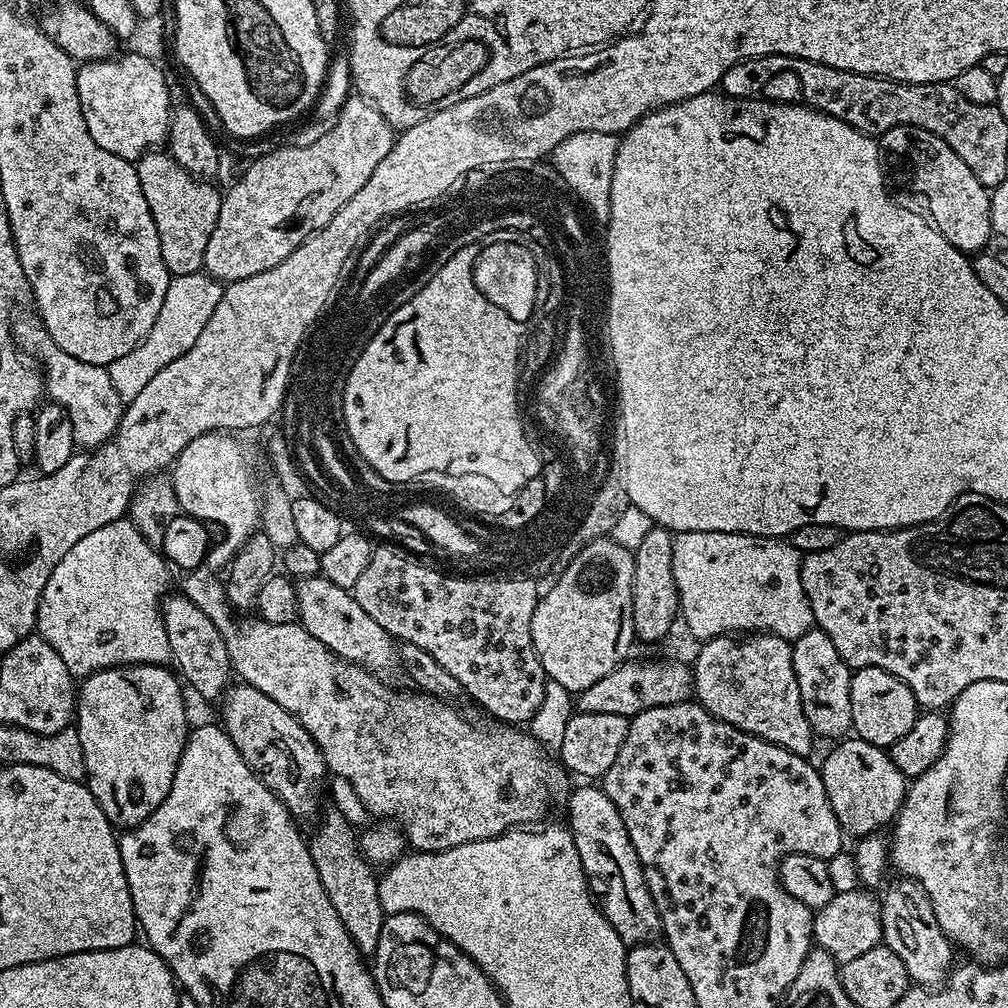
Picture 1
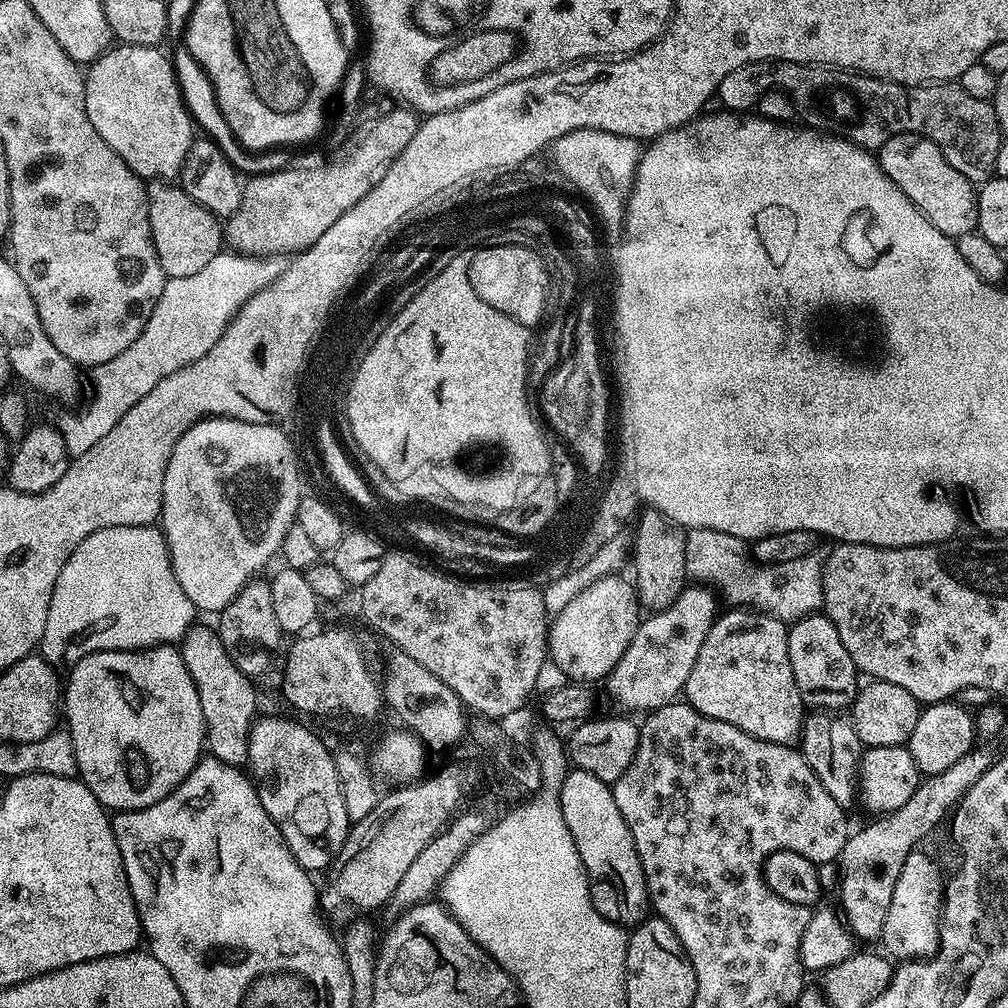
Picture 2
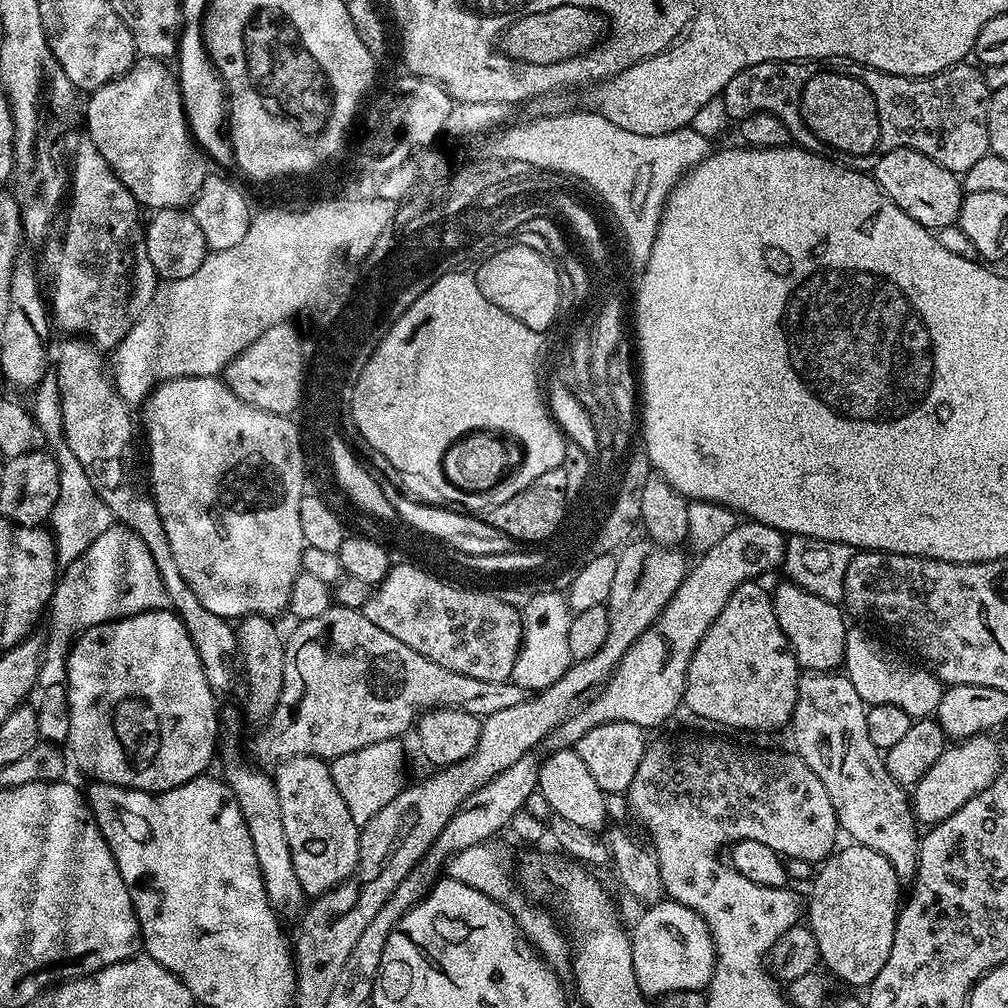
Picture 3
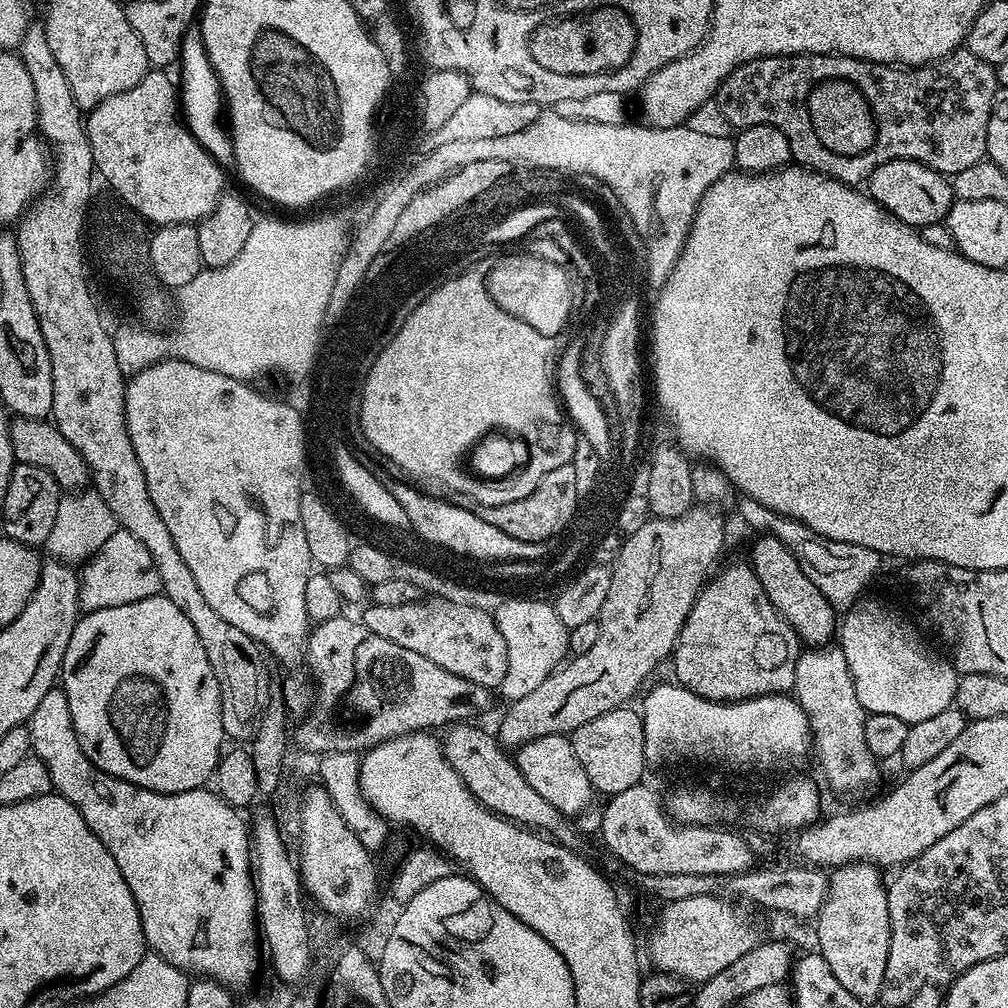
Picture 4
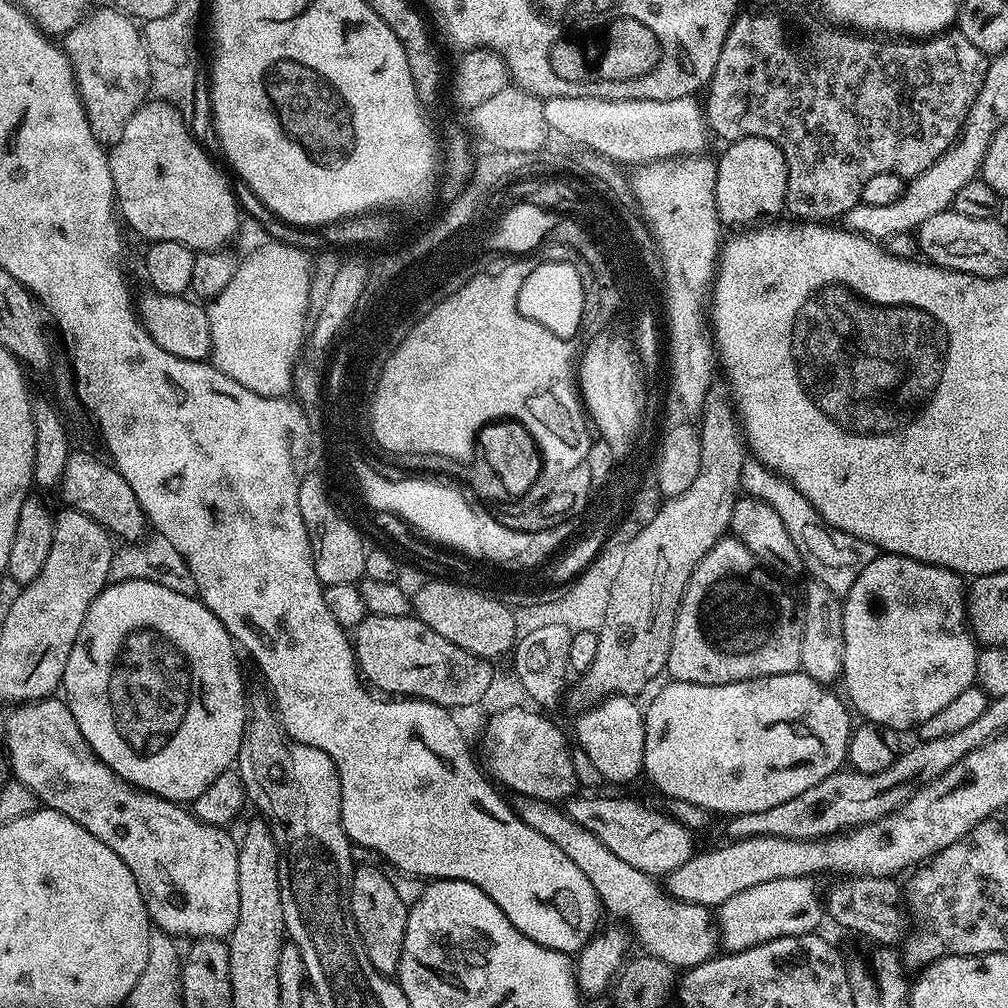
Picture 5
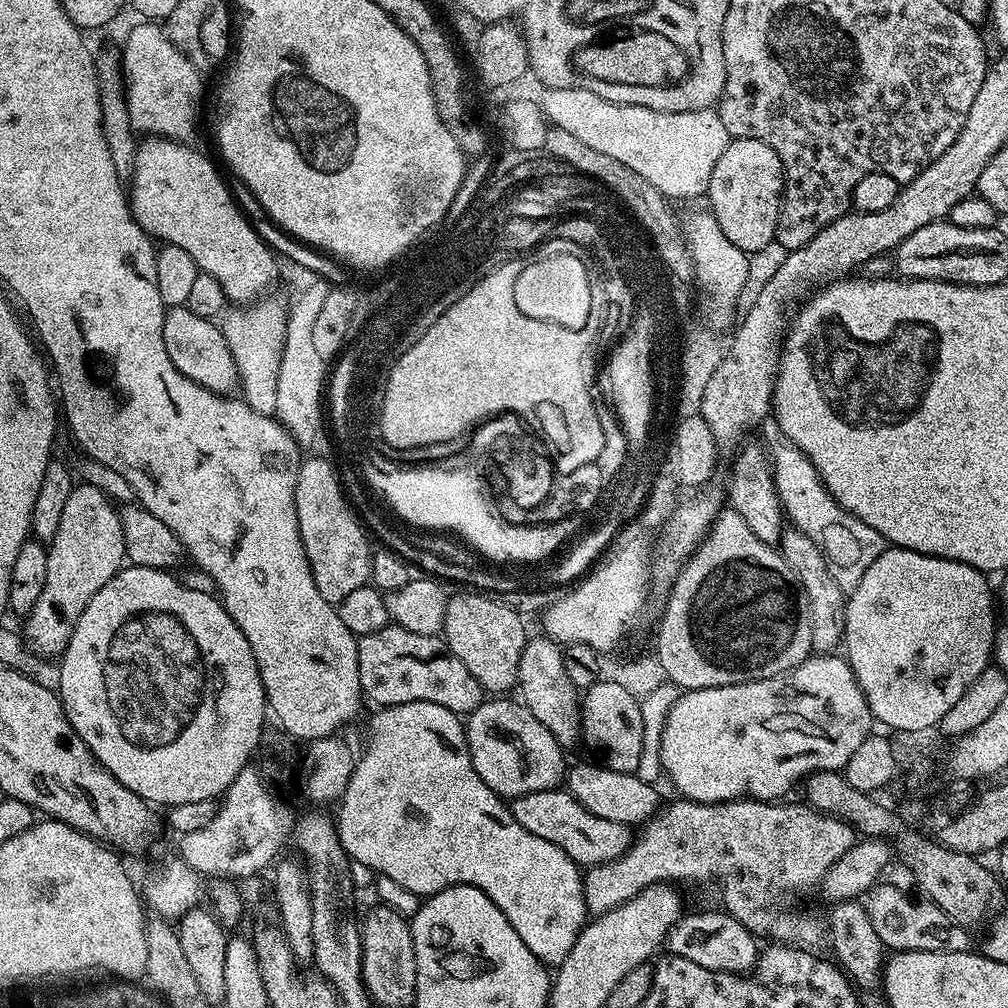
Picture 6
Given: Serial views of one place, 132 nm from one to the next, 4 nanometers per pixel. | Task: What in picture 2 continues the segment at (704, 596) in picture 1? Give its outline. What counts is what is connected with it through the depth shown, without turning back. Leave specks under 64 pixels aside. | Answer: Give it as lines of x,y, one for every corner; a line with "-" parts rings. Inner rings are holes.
693,528
688,532
686,542
686,570
689,577
698,576
700,580
726,580
724,592
736,606
751,606
753,609
767,612
770,616
777,616
785,622
795,622
801,616
811,616
819,613
824,607
824,561
819,551
806,554
805,557
796,558
790,562
781,564
751,564
744,566
745,541
734,538
730,534
722,534
718,530
710,528

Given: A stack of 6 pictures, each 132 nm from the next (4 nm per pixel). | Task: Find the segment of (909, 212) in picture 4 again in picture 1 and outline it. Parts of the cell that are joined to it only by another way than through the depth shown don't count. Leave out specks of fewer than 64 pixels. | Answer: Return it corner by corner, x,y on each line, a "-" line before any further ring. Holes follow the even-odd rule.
898,126
894,130
886,130
878,138
878,143
885,153
893,152
896,156
905,156
912,167
912,184
920,191
924,204
928,207
927,219
933,228
937,228
960,252
979,254
989,247
988,239
993,239
992,223
990,222
990,202
992,197
989,189
974,178
970,166
938,138
938,134
930,134
930,130
922,130
914,126

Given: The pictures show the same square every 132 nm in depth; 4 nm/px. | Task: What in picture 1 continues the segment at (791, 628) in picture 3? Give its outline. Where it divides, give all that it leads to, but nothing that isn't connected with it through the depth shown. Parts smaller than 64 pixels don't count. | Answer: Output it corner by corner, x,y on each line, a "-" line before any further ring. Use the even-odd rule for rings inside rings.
813,626
792,644
794,674
798,678
798,694
802,694
802,710
817,737
825,736
831,742
839,741
852,732
850,710
850,682
853,669
838,654
834,642
826,638
822,629

